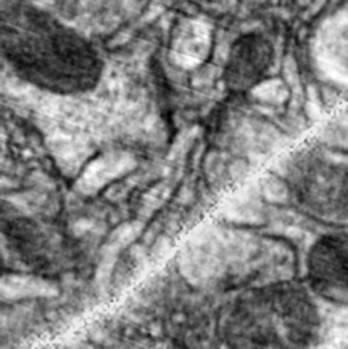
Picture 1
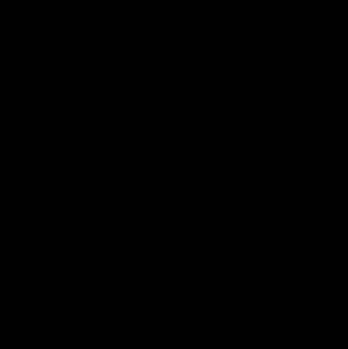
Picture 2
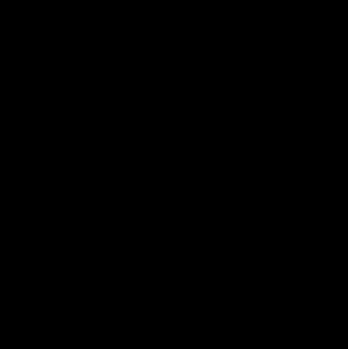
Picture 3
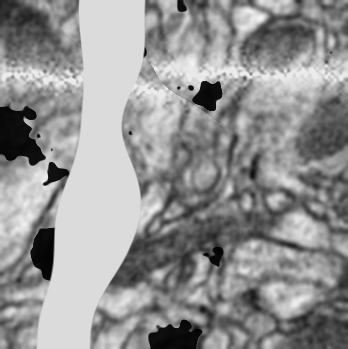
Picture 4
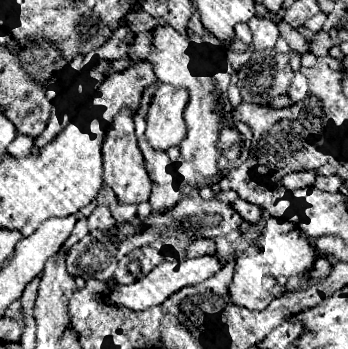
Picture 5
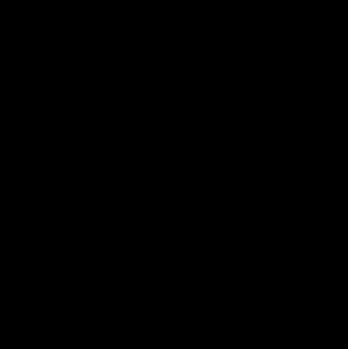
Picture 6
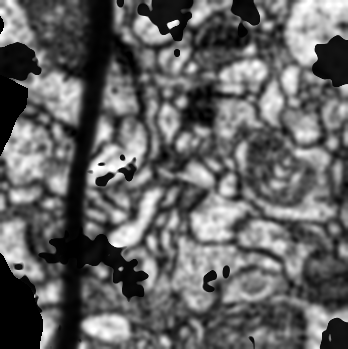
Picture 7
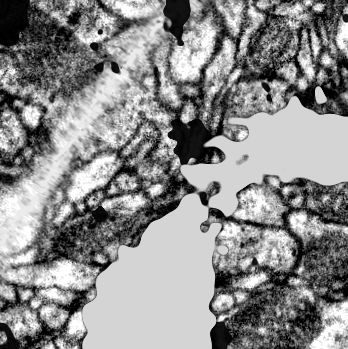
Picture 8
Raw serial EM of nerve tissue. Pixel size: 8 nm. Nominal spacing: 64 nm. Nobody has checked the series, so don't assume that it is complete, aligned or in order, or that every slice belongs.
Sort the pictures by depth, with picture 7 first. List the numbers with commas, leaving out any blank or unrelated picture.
7, 1, 8, 4, 5

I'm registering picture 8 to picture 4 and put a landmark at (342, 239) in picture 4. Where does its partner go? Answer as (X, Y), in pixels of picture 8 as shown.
(308, 217)

